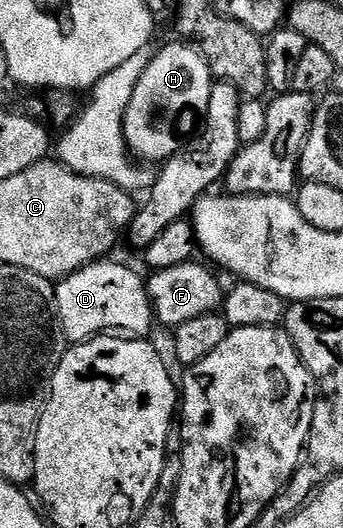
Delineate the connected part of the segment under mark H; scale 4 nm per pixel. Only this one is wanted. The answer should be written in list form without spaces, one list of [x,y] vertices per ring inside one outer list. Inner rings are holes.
[[[185,41],[177,42],[181,43],[167,44],[146,65],[145,72],[135,79],[133,93],[129,97],[129,104],[125,110],[125,145],[129,148],[132,158],[145,165],[160,165],[182,150],[188,144],[185,142],[196,131],[198,134],[207,113],[207,105],[211,101],[211,89],[215,80],[208,61],[201,56],[196,46]]]

